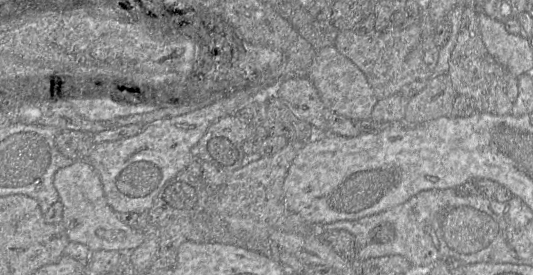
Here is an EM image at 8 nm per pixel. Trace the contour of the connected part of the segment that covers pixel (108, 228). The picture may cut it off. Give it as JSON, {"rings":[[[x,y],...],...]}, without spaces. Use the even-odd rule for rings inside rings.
{"rings":[[[75,160],[71,165],[60,168],[53,184],[63,205],[61,224],[70,241],[87,246],[91,251],[112,250],[130,252],[145,240],[145,233],[122,222],[108,204],[98,172],[87,160]]]}

